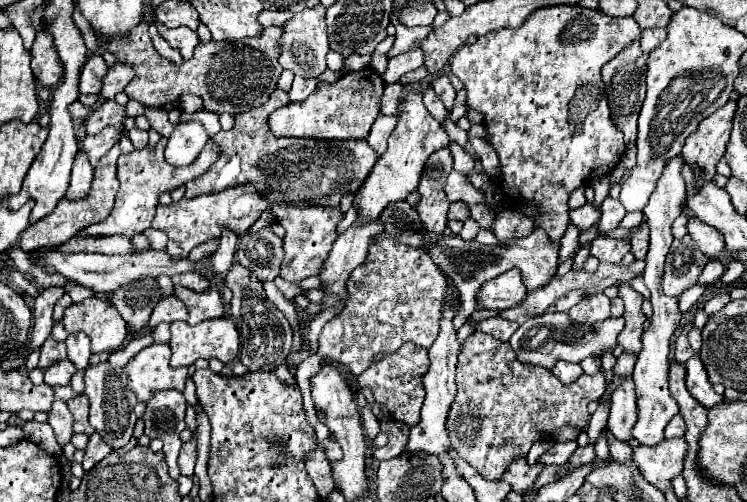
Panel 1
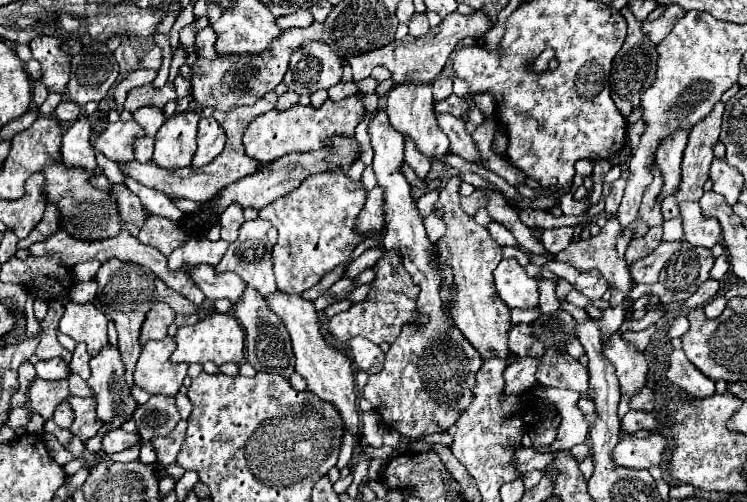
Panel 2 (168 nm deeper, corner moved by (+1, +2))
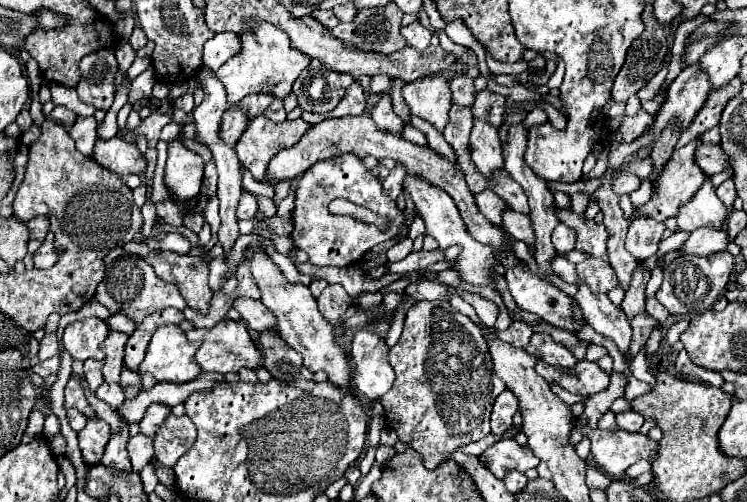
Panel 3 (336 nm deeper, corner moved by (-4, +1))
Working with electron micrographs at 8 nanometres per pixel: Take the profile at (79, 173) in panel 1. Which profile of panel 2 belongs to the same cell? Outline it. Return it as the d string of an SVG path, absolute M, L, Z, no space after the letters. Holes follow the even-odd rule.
M81 116L63 136L61 154L63 154L63 164L67 168L81 168L87 172L93 172L97 168L95 152L89 144L89 134L91 134L91 126L87 118Z

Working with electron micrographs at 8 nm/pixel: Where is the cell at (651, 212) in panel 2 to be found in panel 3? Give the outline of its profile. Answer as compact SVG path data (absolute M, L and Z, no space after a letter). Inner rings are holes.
M668 127L668 131L664 131L664 135L658 139L658 143L650 155L654 159L654 173L658 173L662 169L662 165L670 159L678 137L680 137L680 131L676 131L676 127Z

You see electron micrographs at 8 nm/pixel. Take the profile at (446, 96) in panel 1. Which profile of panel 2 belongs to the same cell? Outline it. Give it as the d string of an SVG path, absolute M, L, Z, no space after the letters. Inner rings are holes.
M443 76L443 78L437 78L437 80L433 82L433 100L435 100L435 102L447 98L451 92L453 92L453 80L451 80L451 78L445 78L445 76Z

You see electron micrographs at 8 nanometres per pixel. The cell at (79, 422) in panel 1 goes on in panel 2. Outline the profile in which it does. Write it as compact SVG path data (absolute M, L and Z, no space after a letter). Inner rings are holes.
M71 396L71 398L67 398L67 402L71 404L71 408L75 412L75 422L69 430L77 438L81 438L83 442L87 438L93 438L101 428L101 420L95 416L95 400L93 398Z

